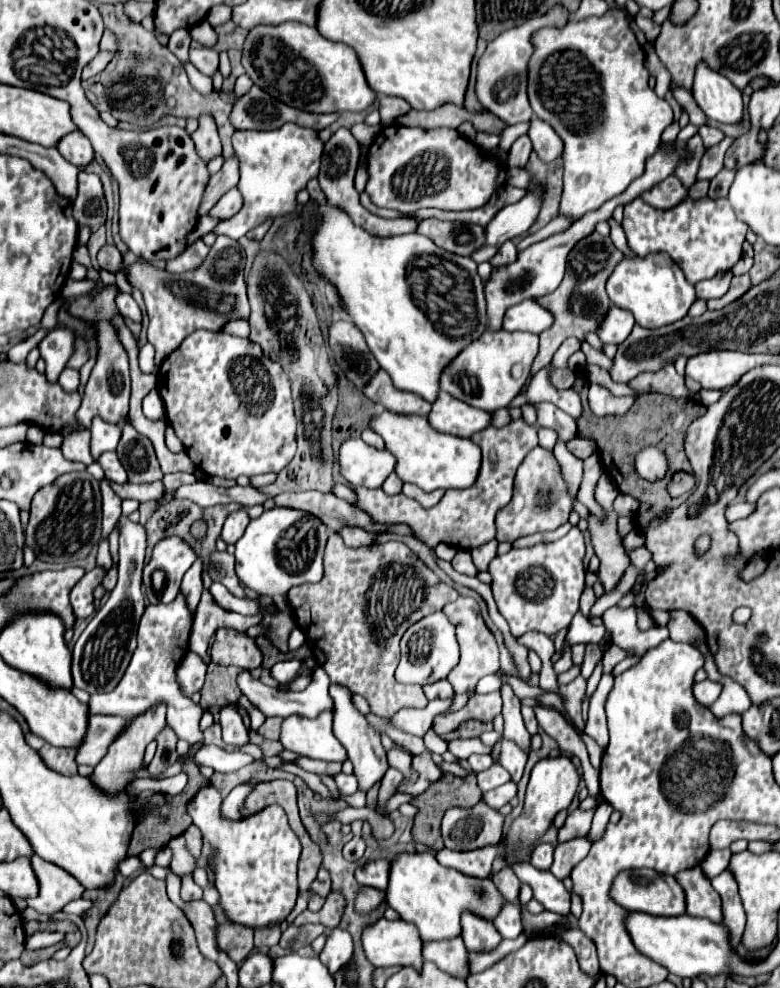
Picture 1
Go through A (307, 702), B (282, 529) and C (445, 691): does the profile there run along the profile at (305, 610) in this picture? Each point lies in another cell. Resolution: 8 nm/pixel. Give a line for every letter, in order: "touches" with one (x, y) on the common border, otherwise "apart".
A: touches (324, 672)
B: touches (322, 575)
C: touches (425, 694)

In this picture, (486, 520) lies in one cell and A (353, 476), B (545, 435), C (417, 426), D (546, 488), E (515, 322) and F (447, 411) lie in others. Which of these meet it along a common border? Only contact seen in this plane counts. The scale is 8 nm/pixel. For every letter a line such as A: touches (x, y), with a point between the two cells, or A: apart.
A: touches (367, 487)
B: touches (537, 436)
C: touches (477, 472)
D: touches (512, 491)
E: apart
F: touches (480, 430)

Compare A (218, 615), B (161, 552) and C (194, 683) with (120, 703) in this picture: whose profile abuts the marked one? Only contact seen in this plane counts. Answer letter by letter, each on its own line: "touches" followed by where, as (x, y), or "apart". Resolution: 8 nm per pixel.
A: touches (191, 630)
B: touches (163, 602)
C: touches (178, 679)

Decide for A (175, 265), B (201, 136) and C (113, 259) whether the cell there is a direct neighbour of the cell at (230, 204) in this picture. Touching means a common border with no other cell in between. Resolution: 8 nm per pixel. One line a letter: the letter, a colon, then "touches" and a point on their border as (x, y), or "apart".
A: apart
B: apart
C: apart

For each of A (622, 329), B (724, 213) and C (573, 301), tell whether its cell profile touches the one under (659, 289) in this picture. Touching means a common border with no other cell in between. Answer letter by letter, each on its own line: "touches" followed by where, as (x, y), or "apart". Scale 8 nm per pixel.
A: touches (626, 310)
B: touches (673, 261)
C: touches (608, 279)

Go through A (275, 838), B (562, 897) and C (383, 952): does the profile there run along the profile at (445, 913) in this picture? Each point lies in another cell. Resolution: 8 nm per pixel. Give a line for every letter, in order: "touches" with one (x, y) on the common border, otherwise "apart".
A: apart
B: apart
C: touches (416, 927)

